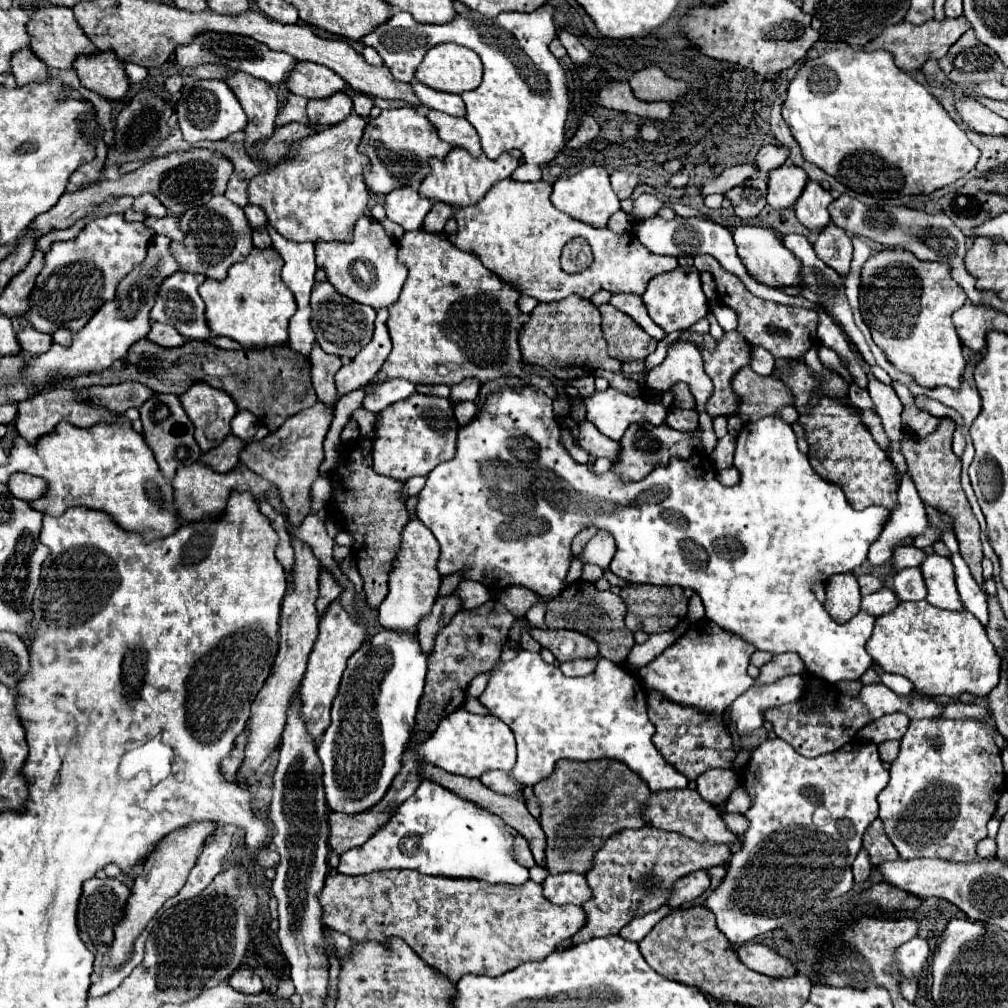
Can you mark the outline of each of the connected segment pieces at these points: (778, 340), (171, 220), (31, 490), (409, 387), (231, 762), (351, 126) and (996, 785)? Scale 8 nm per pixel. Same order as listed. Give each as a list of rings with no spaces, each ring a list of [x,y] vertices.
[[[695,256],[695,268],[711,272],[715,276],[717,286],[725,286],[725,292],[721,294],[721,302],[725,306],[729,306],[731,310],[735,310],[737,320],[739,320],[737,332],[749,344],[763,346],[775,358],[785,358],[785,360],[803,358],[805,352],[817,344],[819,314],[815,310],[811,310],[811,308],[799,308],[799,306],[783,306],[783,304],[775,304],[775,302],[767,302],[767,300],[757,298],[755,294],[751,294],[743,286],[743,282],[737,276],[729,274],[727,270],[723,270],[719,266],[719,262],[715,258],[711,258],[711,256]]]
[[[149,216],[145,220],[145,226],[151,228],[151,230],[155,230],[155,234],[167,236],[171,240],[183,240],[183,232],[179,230],[175,216],[165,216],[165,218],[153,218],[153,216]]]
[[[13,474],[7,486],[13,496],[23,498],[25,502],[33,502],[47,492],[47,480],[31,474]]]
[[[387,380],[383,384],[377,384],[363,400],[363,406],[371,412],[381,412],[385,410],[387,406],[395,404],[395,402],[401,402],[401,400],[407,400],[411,394],[415,394],[415,384],[407,382],[407,380]]]
[[[243,732],[239,738],[237,738],[237,742],[235,742],[235,748],[233,748],[233,752],[231,752],[231,756],[223,762],[223,772],[227,774],[227,780],[231,782],[233,780],[233,776],[235,776],[235,772],[239,770],[239,766],[241,766],[241,756],[243,756],[243,746],[245,746],[245,738],[247,738],[247,734]]]
[[[351,114],[345,122],[339,122],[335,126],[329,126],[325,130],[319,130],[315,134],[309,134],[297,140],[285,158],[281,158],[273,168],[257,174],[251,180],[251,188],[247,188],[249,204],[261,206],[263,212],[267,214],[269,224],[287,240],[349,242],[353,238],[353,226],[367,210],[367,200],[369,200],[369,192],[363,182],[363,174],[371,168],[371,164],[357,150],[365,124],[367,120],[363,120],[357,114]]]
[[[917,720],[917,722],[911,722],[905,736],[901,738],[901,750],[899,750],[899,756],[895,758],[895,762],[891,764],[889,774],[891,774],[891,780],[879,794],[877,802],[879,802],[879,818],[885,824],[885,832],[887,832],[889,840],[897,846],[899,856],[905,860],[911,860],[911,858],[945,858],[945,860],[955,860],[955,862],[975,860],[975,856],[977,856],[975,844],[987,836],[987,822],[991,820],[991,816],[995,812],[995,804],[997,804],[999,796],[1005,792],[1005,772],[1003,772],[1003,764],[1001,764],[1001,752],[993,742],[991,726],[989,724],[985,726],[983,722],[977,722],[977,720]]]

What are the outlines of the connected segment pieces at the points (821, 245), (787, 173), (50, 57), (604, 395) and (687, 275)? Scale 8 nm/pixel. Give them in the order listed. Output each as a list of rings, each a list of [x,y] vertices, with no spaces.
[[[829,222],[825,226],[825,230],[821,230],[817,234],[817,240],[815,240],[813,248],[815,248],[817,256],[827,266],[837,270],[841,276],[849,274],[853,244],[851,244],[851,238],[847,236],[847,232],[843,228],[839,228],[833,222]]]
[[[783,164],[769,172],[769,192],[767,192],[767,204],[775,210],[793,208],[799,200],[805,184],[807,184],[807,172],[799,166]]]
[[[47,6],[47,8],[41,8],[41,10],[33,12],[33,16],[31,16],[29,24],[27,24],[27,32],[33,36],[33,38],[31,38],[31,50],[33,50],[49,68],[71,70],[77,56],[101,52],[101,50],[87,38],[87,34],[83,34],[81,26],[77,24],[77,20],[75,20],[75,16],[73,16],[73,10],[71,10],[71,8],[65,8],[65,6]]]
[[[607,388],[605,392],[595,392],[585,400],[587,420],[591,420],[605,436],[621,438],[629,424],[647,420],[655,426],[663,424],[667,410],[657,404],[647,404],[643,398],[631,398],[623,392]]]
[[[679,266],[671,272],[665,272],[665,274],[659,274],[659,276],[651,278],[651,282],[649,282],[649,286],[647,286],[647,290],[641,298],[643,298],[643,304],[647,306],[647,312],[649,312],[651,320],[655,320],[667,334],[691,328],[697,320],[701,320],[709,312],[707,298],[701,290],[699,272],[693,266],[691,268],[681,268]]]

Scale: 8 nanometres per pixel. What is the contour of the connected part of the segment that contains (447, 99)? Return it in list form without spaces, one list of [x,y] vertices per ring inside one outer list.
[[[413,82],[413,92],[419,96],[423,106],[427,106],[431,110],[439,110],[439,112],[445,112],[451,116],[465,116],[465,102],[457,94],[435,92],[433,88],[429,88],[421,82]]]

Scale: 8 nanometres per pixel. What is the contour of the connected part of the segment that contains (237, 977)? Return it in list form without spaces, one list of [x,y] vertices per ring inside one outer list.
[[[237,970],[231,978],[229,978],[229,984],[243,992],[243,994],[259,994],[263,990],[263,984],[261,984],[261,978],[257,974],[253,974],[251,970]]]

